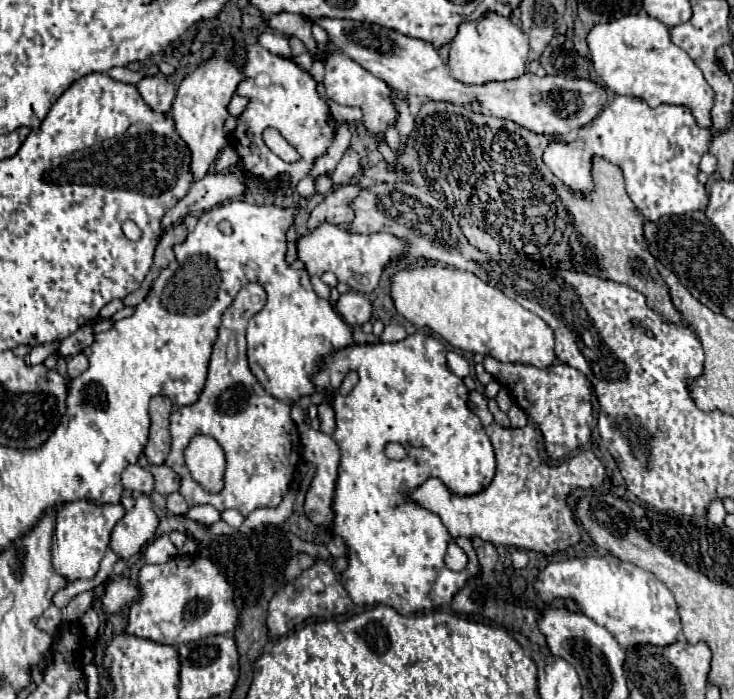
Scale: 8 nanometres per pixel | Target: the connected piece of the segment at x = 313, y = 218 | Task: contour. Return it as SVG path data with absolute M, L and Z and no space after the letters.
M346 184L340 186L338 190L332 190L310 214L308 218L308 230L314 230L316 226L328 222L328 224L336 224L336 226L346 226L354 220L354 212L352 212L352 200L360 194L360 184Z

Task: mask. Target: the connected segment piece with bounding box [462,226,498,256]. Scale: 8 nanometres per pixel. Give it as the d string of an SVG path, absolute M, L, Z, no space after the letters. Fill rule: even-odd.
M464 226L464 236L468 238L470 244L474 244L478 250L496 256L498 254L498 240L494 236L490 236L488 232L476 228L476 226Z

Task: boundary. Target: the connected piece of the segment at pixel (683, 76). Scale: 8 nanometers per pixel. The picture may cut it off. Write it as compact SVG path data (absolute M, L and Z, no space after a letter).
M648 14L622 16L606 24L596 24L588 32L586 42L592 68L614 94L642 98L652 108L658 104L684 104L692 110L700 126L710 126L714 92L692 58L682 48L672 44L668 26L660 20L650 18Z

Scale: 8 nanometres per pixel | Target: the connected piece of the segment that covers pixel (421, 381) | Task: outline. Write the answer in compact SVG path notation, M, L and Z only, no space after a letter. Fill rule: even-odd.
M414 332L404 340L390 344L350 344L348 348L340 348L338 352L328 354L322 368L312 374L312 382L318 392L330 388L336 390L336 394L328 398L330 406L336 412L336 430L332 438L338 438L338 446L342 452L334 498L334 534L340 534L348 544L350 564L348 570L342 572L340 580L348 590L352 602L388 604L400 614L448 608L454 594L466 584L466 580L480 572L476 552L468 538L452 538L442 520L436 514L414 504L408 498L408 492L426 482L430 476L438 476L452 492L460 496L476 494L492 482L496 460L490 438L480 418L468 408L468 388L464 386L462 378L454 376L448 370L444 342L436 336ZM350 370L356 370L360 380L350 394L342 396L338 394L338 388ZM388 442L404 444L408 452L406 458L386 458L384 446ZM452 540L460 544L460 548L468 556L468 566L462 572L452 572L444 564L444 554Z

